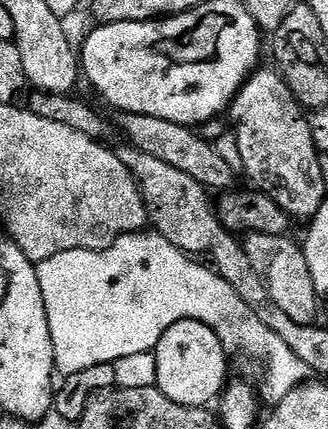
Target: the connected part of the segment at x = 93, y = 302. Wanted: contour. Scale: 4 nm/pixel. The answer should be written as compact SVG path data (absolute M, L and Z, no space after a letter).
M157 232L130 233L121 239L117 239L117 243L113 243L107 249L99 251L82 249L81 251L65 251L61 255L53 255L53 259L45 259L38 262L37 279L41 283L41 295L45 299L45 311L49 319L49 331L51 332L53 351L55 352L55 367L64 378L73 375L77 371L85 371L89 367L113 363L113 375L118 388L140 389L141 387L156 387L157 359L152 351L157 347L161 335L165 335L165 331L169 331L169 327L173 327L173 323L181 323L182 321L200 321L205 323L205 327L209 327L215 332L217 339L221 339L223 349L228 355L244 353L245 356L252 357L263 368L263 382L258 382L257 392L266 404L268 401L268 406L280 405L285 399L285 395L292 393L297 386L304 384L312 376L311 369L305 367L305 363L301 363L301 359L297 359L297 355L293 355L293 351L289 351L289 347L282 342L281 338L278 335L273 335L273 331L269 331L269 327L265 327L265 323L261 323L261 319L257 319L257 315L253 315L253 311L249 311L249 307L241 299L241 295L237 295L237 291L233 291L233 287L229 287L229 283L225 283L225 279L221 279L213 271L209 271L206 264L200 263L196 258L189 257L177 247L173 247L173 243L169 243L169 239L165 239Z

